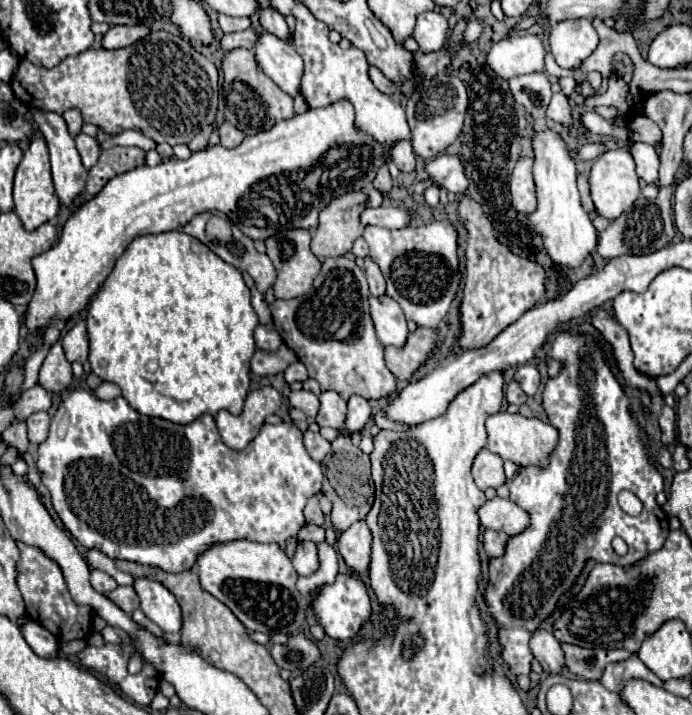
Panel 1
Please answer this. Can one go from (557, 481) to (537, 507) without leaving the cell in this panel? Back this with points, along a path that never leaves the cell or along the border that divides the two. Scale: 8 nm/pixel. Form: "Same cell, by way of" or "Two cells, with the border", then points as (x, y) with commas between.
Same cell, by way of (548, 493)

